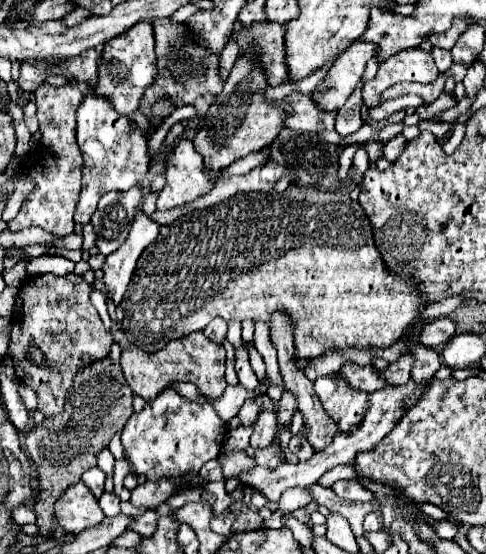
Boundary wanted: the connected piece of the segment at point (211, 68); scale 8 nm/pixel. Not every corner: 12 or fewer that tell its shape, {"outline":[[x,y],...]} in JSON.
{"outline":[[153,22],[159,76],[139,112],[169,98],[205,114],[223,90],[219,56],[185,24]]}

